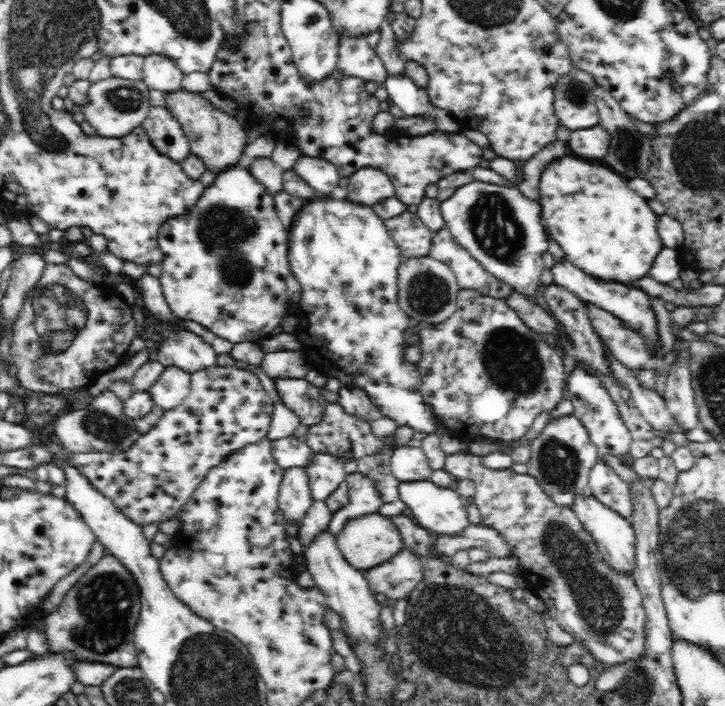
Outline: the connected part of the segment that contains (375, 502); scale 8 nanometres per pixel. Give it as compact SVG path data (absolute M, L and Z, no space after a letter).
M349 474L345 478L348 485L348 502L329 514L328 526L336 537L350 520L365 514L378 512L382 502L378 500L377 490L363 474Z

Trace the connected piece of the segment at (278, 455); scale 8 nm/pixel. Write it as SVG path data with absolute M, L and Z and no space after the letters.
M296 435L270 439L270 444L276 462L285 470L290 467L303 467L312 452L306 441L300 440Z

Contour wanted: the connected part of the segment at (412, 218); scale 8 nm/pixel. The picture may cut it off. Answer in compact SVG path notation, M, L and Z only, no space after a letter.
M406 209L387 218L385 223L403 256L428 254L435 231L430 230L417 214Z

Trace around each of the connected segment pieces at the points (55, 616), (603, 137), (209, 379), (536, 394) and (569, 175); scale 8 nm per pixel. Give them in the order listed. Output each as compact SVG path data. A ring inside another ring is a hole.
M107 555L66 592L64 601L45 614L50 648L75 649L85 661L116 667L136 667L138 655L132 636L140 612L136 581L118 559Z
M596 124L590 128L571 130L567 144L582 156L604 158L610 150L611 137L604 126Z
M216 364L191 372L190 378L189 393L181 403L163 411L152 428L137 436L126 448L74 456L74 464L86 473L91 483L138 524L162 522L174 517L175 512L189 502L206 472L235 450L263 439L269 431L275 403L254 373Z
M460 289L454 312L437 323L420 322L418 331L423 346L423 357L418 362L423 372L420 392L437 419L464 440L476 435L520 439L540 412L552 410L560 403L565 384L563 356L519 318L507 299L484 296L474 289Z
M566 152L542 168L538 176L538 188L542 206L540 215L544 217L545 226L550 230L552 238L560 244L566 257L590 274L628 284L628 279L649 272L650 263L662 244L656 230L657 214L649 208L642 196L626 186L626 180L622 178L616 171L612 172L602 164L588 162L586 158Z

